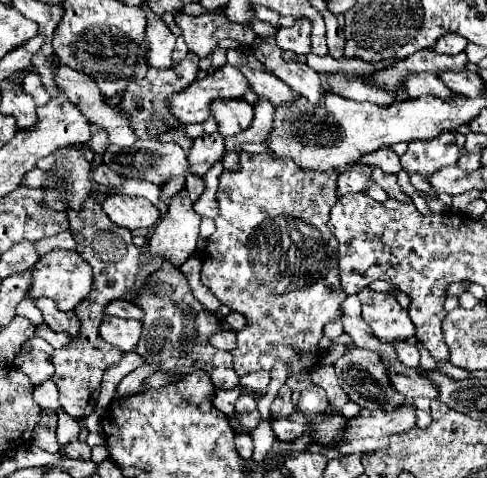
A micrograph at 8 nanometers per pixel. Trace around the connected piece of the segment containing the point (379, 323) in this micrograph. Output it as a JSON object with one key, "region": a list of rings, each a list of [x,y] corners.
{"region":[[[365,287],[357,293],[357,297],[363,305],[363,319],[377,339],[393,343],[415,335],[409,311],[403,309],[391,293],[379,293]]]}

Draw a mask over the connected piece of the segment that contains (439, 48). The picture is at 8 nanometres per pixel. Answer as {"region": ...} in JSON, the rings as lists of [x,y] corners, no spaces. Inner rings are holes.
{"region":[[[445,35],[445,39],[437,39],[435,43],[435,51],[437,53],[449,53],[449,55],[455,55],[455,53],[461,53],[465,51],[467,47],[467,39],[461,37],[461,35]]]}

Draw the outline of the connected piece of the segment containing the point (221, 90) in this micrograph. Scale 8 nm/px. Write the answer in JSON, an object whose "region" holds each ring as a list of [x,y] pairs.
{"region":[[[225,65],[205,79],[197,79],[185,91],[169,99],[171,113],[185,125],[203,123],[211,117],[211,103],[215,99],[241,99],[249,91],[249,81],[237,67]]]}

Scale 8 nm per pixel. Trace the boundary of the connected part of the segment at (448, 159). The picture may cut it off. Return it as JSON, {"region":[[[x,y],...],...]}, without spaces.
{"region":[[[445,131],[433,139],[415,139],[409,143],[407,153],[401,157],[401,165],[407,173],[421,173],[427,177],[445,165],[455,165],[459,157],[455,133]]]}

